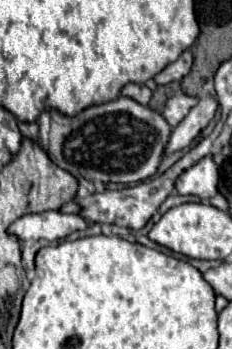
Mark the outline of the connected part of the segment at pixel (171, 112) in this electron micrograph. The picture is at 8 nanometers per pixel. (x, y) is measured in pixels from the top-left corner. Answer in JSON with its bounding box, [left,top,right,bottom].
[163,93,197,127]

